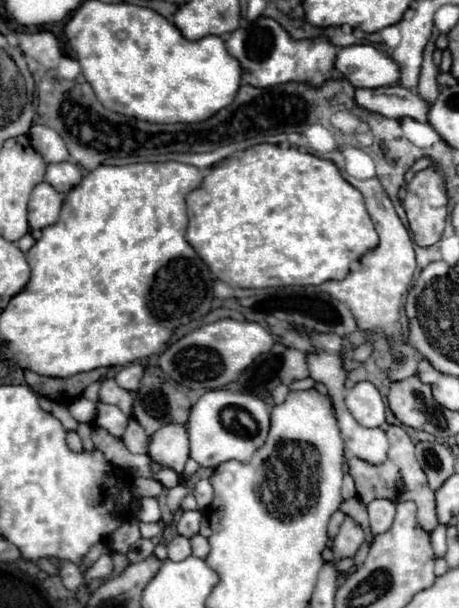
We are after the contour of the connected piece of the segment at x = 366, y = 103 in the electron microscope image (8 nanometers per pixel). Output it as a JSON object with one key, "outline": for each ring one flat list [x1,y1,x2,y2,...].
{"outline":[[393,85,393,87,379,87,379,89,357,89,355,91,357,105,365,107,367,111,379,113,389,119,403,119,411,117,415,121,427,123,429,103,419,97,417,93]]}

